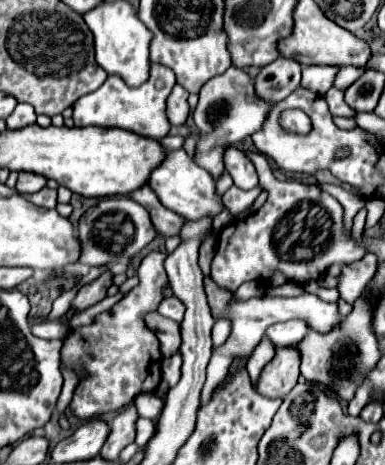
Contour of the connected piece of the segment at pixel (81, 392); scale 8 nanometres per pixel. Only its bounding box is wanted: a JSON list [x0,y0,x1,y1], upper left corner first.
[61,252,168,420]

